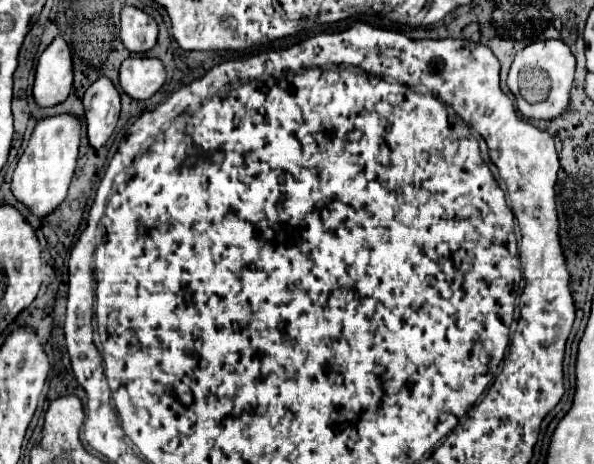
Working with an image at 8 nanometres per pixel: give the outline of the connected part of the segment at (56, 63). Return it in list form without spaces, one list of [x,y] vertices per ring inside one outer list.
[[[58,35],[38,59],[34,99],[38,105],[50,107],[64,101],[70,89],[72,89],[72,53],[68,43]]]

